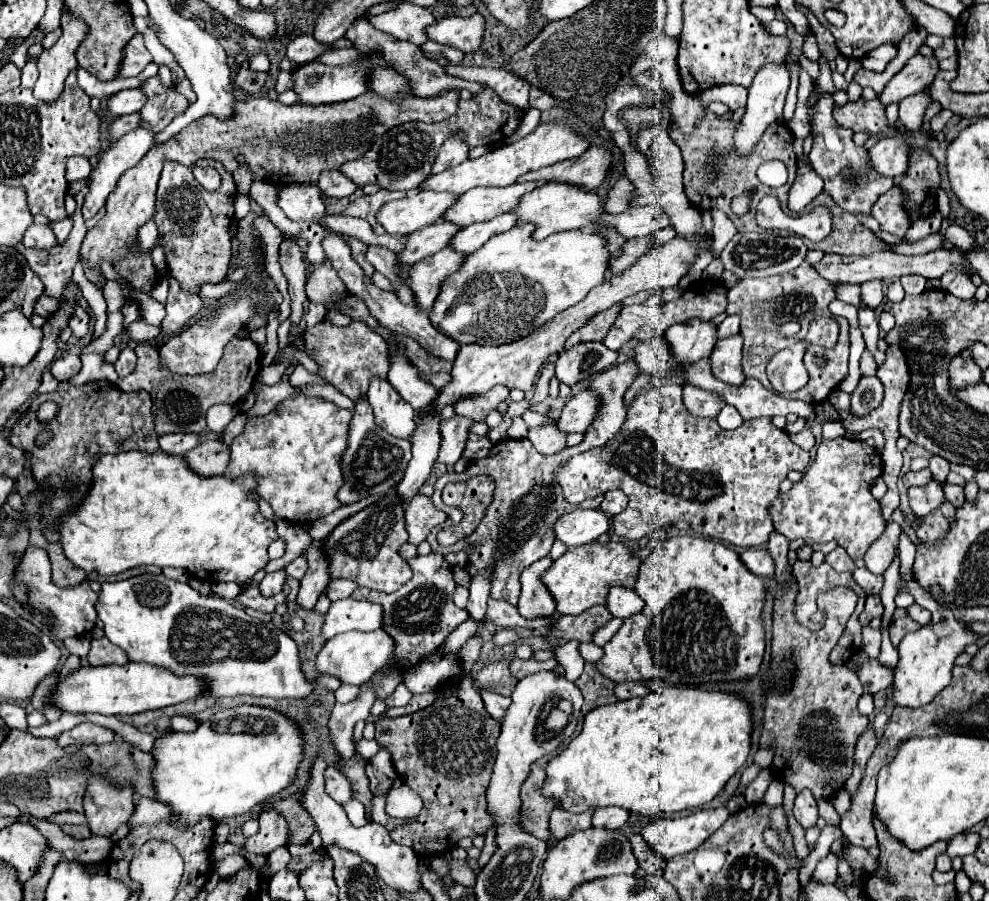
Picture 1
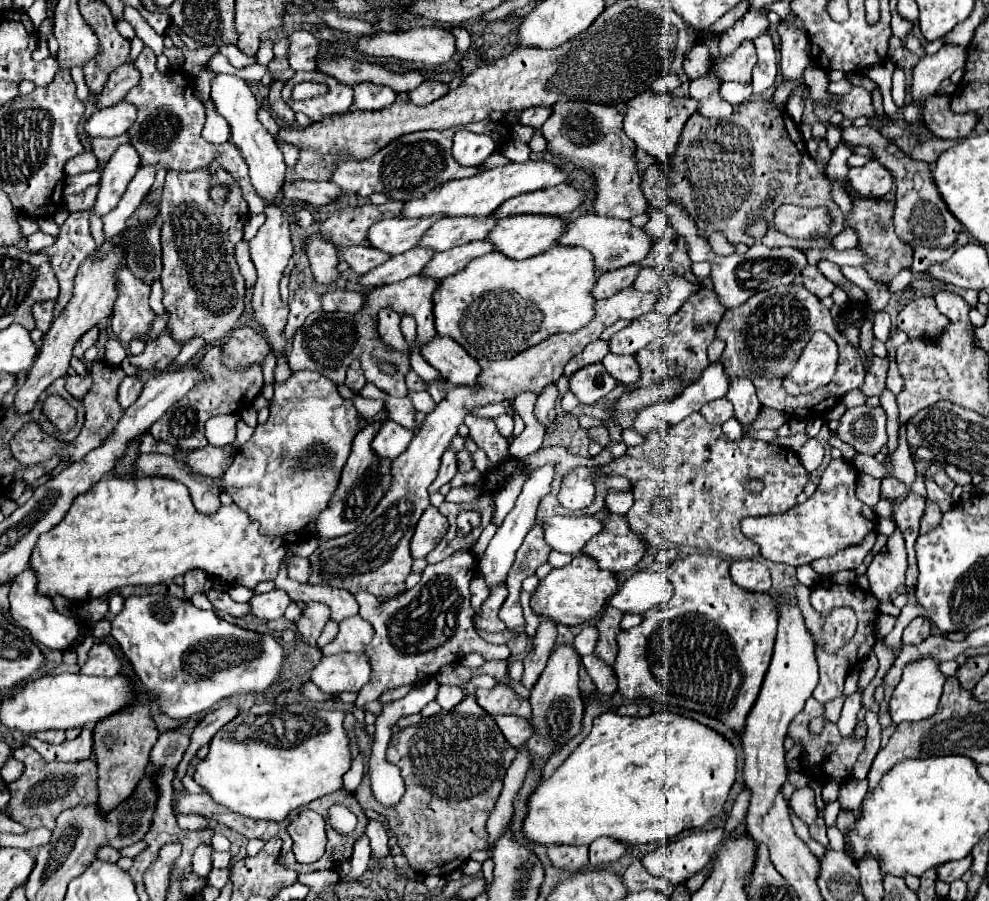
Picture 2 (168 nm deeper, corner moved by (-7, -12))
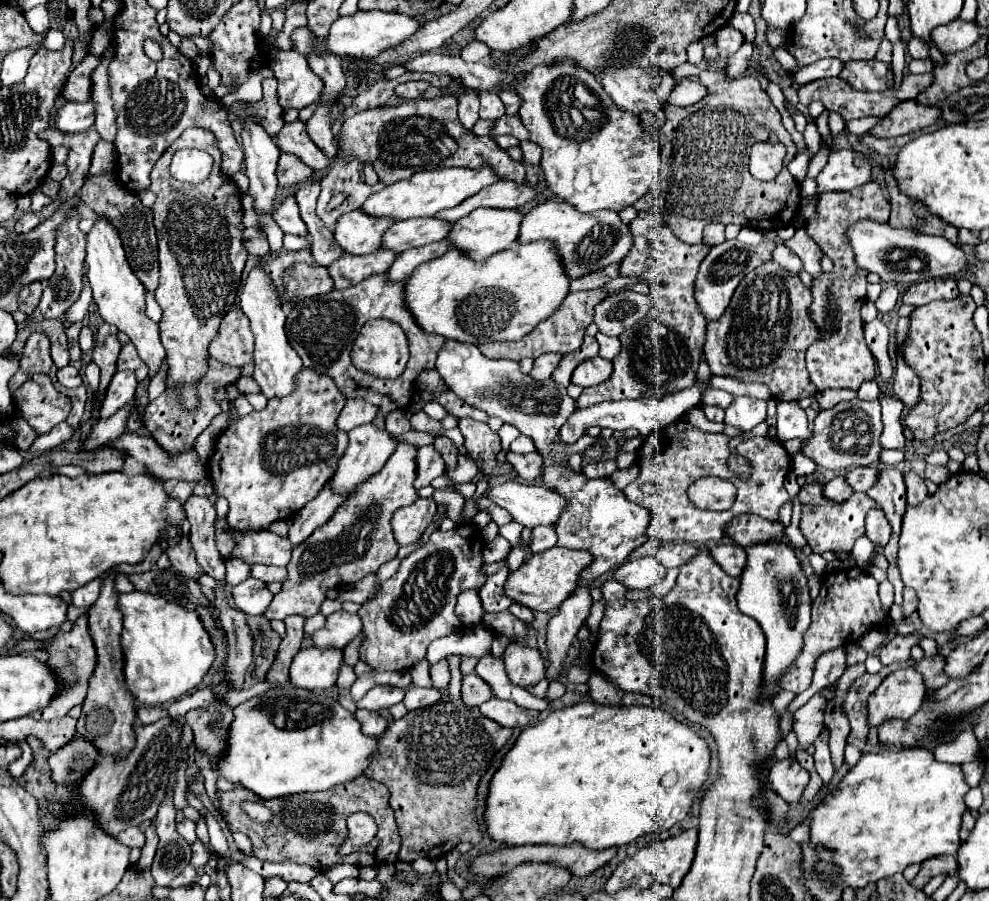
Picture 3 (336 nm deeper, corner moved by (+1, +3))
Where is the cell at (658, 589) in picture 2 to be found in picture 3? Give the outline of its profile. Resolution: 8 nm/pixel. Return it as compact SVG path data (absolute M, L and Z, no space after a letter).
M641 557L635 561L627 561L617 569L617 581L627 585L629 589L649 589L655 583L665 579L667 569L655 557Z

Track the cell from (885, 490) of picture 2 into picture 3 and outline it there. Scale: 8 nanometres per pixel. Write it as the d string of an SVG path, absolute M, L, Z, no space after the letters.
M855 467L847 473L847 483L853 487L853 491L867 491L875 481L879 479L877 467Z

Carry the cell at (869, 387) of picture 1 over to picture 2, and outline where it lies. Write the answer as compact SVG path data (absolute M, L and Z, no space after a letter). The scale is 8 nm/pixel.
M861 404L843 414L835 434L841 442L853 446L857 454L875 456L887 444L885 420L883 408L869 408Z

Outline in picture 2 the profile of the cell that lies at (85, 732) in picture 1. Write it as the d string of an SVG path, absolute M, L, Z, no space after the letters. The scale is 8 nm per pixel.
M85 726L75 740L67 740L67 742L63 742L59 746L41 742L35 736L25 736L25 744L29 744L31 748L35 748L37 752L41 752L47 762L55 762L55 760L61 760L61 762L79 762L79 760L89 760L91 758L93 736L91 736L91 728Z

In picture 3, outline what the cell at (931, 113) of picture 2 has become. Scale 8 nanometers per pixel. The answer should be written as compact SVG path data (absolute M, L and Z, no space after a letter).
M915 99L901 101L895 109L871 129L877 137L897 137L913 131L921 131L923 127L931 127L939 121L939 107L935 105L919 105Z

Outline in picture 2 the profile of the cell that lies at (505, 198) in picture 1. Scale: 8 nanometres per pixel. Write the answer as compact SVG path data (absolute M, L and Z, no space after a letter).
M485 216L485 220L473 218L455 218L455 220L437 220L419 240L417 246L431 248L435 252L443 252L461 244L469 244L475 240L485 240L487 232L497 224L495 218Z

